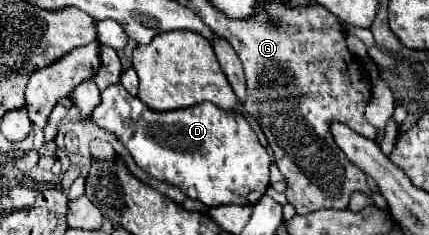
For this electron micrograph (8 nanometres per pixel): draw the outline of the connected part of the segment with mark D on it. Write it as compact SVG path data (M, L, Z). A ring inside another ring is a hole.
M113 84L101 92L101 104L93 110L93 120L97 126L115 134L145 172L149 172L157 180L179 186L189 198L195 198L205 206L221 204L253 206L267 192L271 158L267 150L259 144L257 134L253 132L249 122L237 112L225 112L211 102L203 102L197 106L189 106L187 110L155 114L153 110L147 110L147 106L143 106L139 98L127 94L127 90L121 84Z

